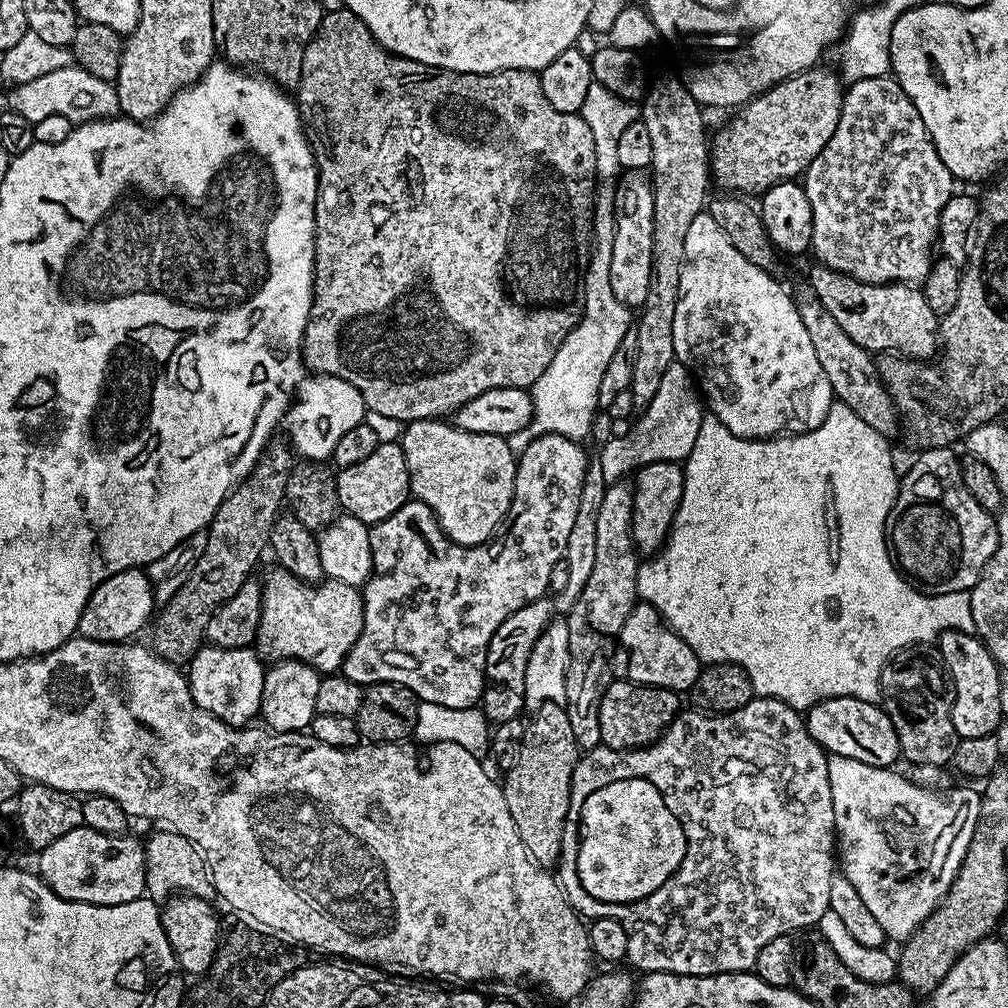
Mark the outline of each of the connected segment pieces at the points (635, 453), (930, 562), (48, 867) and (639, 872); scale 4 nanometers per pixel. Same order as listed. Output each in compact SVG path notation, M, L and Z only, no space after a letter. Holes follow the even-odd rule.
M673 361L666 368L661 385L654 398L635 419L631 432L624 438L611 438L597 453L602 475L607 485L619 483L626 474L658 461L682 462L694 448L695 439L704 417L704 410L695 377L680 361ZM701 404L701 408L700 408Z
M926 448L919 453L920 457L913 462L908 468L908 473L903 473L900 480L900 488L896 491L896 501L888 515L888 523L886 525L886 535L890 545L890 551L895 559L896 567L908 583L912 584L918 591L926 593L928 596L937 596L938 594L954 594L955 592L968 592L978 582L978 578L982 574L982 570L988 565L988 560L994 554L994 550L998 546L998 534L996 533L996 520L987 512L982 510L982 506L978 506L978 502L974 502L974 494L970 494L970 490L966 490L964 479L962 478L962 470L960 469L962 460L958 455L955 456L952 448Z
M87 826L70 830L70 834L62 834L58 842L46 846L40 853L38 875L44 883L50 885L54 894L66 900L101 904L102 906L118 906L122 902L134 902L145 895L144 891L144 846L143 843L129 834L108 836Z
M626 778L594 790L582 804L580 813L578 878L592 898L607 904L632 904L660 889L685 858L685 830L666 805L661 791L648 779Z

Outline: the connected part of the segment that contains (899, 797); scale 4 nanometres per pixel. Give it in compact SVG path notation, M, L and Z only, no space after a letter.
M828 756L828 777L830 778L830 794L834 802L834 818L836 819L836 843L838 845L839 871L858 890L862 902L874 914L874 919L882 926L885 937L889 941L903 942L930 918L930 914L940 905L944 895L950 890L954 878L958 874L958 866L966 854L966 846L970 846L970 834L974 834L974 822L978 822L978 810L980 809L980 792L972 788L952 788L945 796L939 796L939 791L925 788L923 784L916 784L907 775L896 772L892 768L879 768L870 766L866 762L858 762L854 758L842 758L841 756Z

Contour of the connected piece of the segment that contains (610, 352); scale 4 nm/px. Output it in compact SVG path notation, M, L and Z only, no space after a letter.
M593 82L590 86L590 90L586 90L586 102L579 110L579 115L583 116L586 126L590 126L590 134L594 134L594 154L596 155L596 174L599 177L596 186L596 203L594 205L594 211L592 214L592 246L590 249L590 255L588 257L588 272L584 276L584 313L582 318L578 322L578 326L574 326L570 330L570 334L566 334L566 338L562 342L562 346L558 346L558 354L554 354L554 358L550 360L550 366L546 366L546 370L542 370L542 378L538 378L533 382L531 386L532 394L532 420L522 430L518 430L513 436L507 437L507 441L512 451L519 454L522 450L526 450L526 446L530 446L530 442L534 442L534 438L544 436L547 432L553 432L559 436L568 436L571 440L580 442L585 438L584 435L592 428L592 419L596 416L598 411L598 390L602 386L602 374L606 370L606 365L609 364L610 358L614 358L614 350L618 350L618 342L622 342L622 338L626 338L626 334L633 327L634 316L630 311L627 304L618 302L618 298L614 296L614 289L610 286L610 254L614 250L614 230L616 229L616 186L618 183L617 177L621 175L622 169L618 162L618 138L622 138L622 130L626 130L626 126L630 126L636 119L638 119L638 108L631 100L623 100L618 98L614 94L610 94L610 90L606 90L606 86Z

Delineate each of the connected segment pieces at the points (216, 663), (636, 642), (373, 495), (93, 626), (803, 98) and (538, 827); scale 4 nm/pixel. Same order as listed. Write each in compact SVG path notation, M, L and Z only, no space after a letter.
M201 646L186 665L190 694L202 710L235 728L243 728L260 716L265 661L255 647L213 648Z
M637 602L630 610L620 631L614 657L614 672L621 680L635 684L649 684L655 688L668 688L671 692L684 694L684 691L697 687L702 665L700 659L686 646L686 642L660 619L654 606Z
M398 442L380 443L374 454L368 455L362 462L339 469L336 472L336 489L340 508L347 515L358 518L369 526L390 518L394 510L398 510L410 499L406 454L402 446Z
M127 568L102 582L86 602L80 619L79 635L85 640L97 640L107 644L128 642L144 623L154 616L154 593L147 571Z
M823 66L808 68L786 78L780 84L760 93L735 113L736 117L710 140L710 176L721 184L721 189L732 194L763 194L783 180L795 181L807 172L810 162L822 154L826 142L834 138L838 118L842 114L846 88L839 75Z
M544 704L531 716L532 721L529 719L524 729L518 758L514 766L503 773L502 787L510 818L514 818L514 826L518 826L518 838L522 838L528 855L541 868L552 870L560 862L562 830L572 797L572 775L582 750L576 745L568 709L563 704Z

